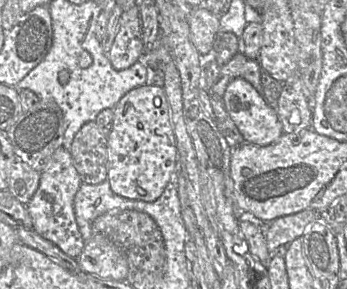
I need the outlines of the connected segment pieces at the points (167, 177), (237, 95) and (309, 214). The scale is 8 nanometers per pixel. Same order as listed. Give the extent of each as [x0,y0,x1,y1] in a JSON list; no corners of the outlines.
[[107,84,177,200],[223,80,285,146],[263,210,319,252]]

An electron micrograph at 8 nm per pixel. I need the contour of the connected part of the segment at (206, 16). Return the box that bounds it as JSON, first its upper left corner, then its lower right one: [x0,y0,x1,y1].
[189,6,222,56]

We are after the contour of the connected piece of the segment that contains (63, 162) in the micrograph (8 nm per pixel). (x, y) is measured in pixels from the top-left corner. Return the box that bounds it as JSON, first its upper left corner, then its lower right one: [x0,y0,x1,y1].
[26,147,86,259]

